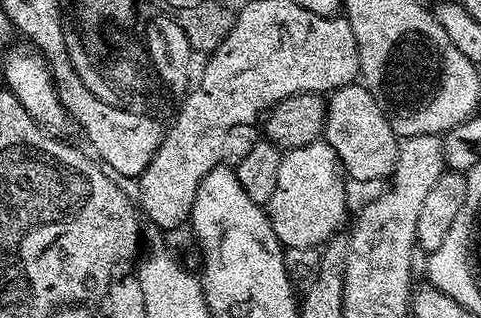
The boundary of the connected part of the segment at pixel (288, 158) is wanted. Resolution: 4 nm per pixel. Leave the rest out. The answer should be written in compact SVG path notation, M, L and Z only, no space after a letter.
M324 141L284 152L278 182L267 206L272 229L284 248L318 248L342 230L347 215L345 181L347 175L341 160Z

